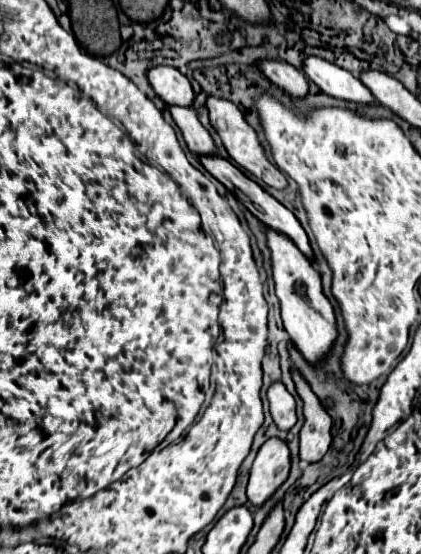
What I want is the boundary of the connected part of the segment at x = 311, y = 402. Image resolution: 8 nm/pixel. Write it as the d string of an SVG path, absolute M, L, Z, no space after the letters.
M293 370L293 380L297 386L297 394L305 404L305 424L299 434L299 458L313 464L319 462L331 444L331 418L325 414L325 408L311 392L307 382Z

